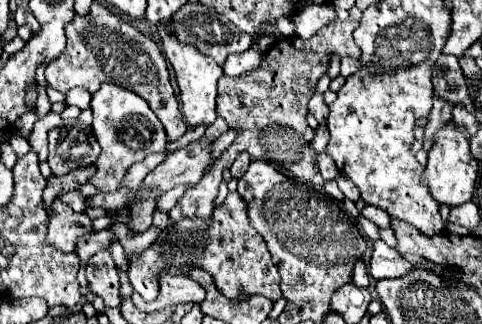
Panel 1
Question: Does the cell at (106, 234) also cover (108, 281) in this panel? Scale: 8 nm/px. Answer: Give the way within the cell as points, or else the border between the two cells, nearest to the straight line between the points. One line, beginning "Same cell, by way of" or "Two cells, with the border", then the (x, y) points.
Two cells, with the border (87, 263), (89, 262), (89, 259), (93, 258), (93, 255), (95, 255), (95, 253), (98, 253), (102, 250), (109, 250)

